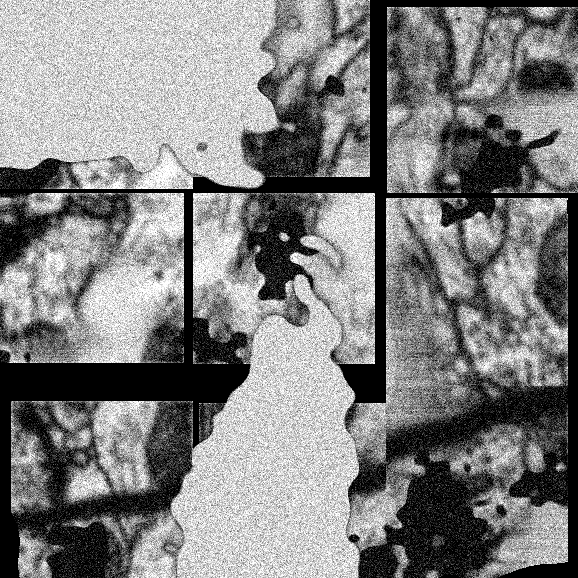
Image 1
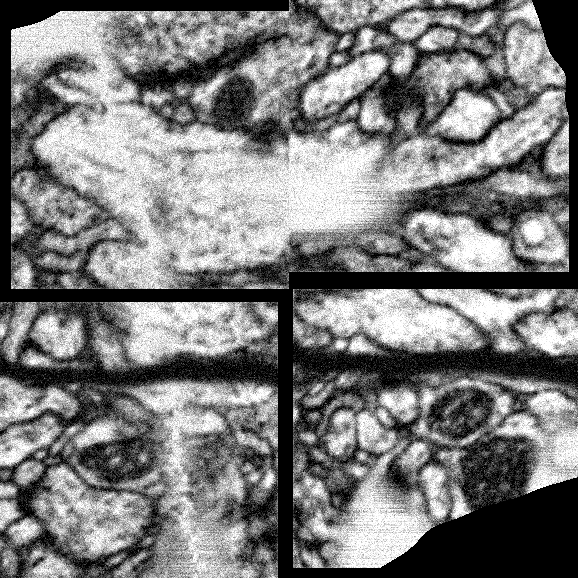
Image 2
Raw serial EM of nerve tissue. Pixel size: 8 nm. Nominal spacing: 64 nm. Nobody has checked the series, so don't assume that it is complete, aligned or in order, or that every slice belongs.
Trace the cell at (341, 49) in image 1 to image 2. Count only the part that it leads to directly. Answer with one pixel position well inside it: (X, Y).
(492, 315)

